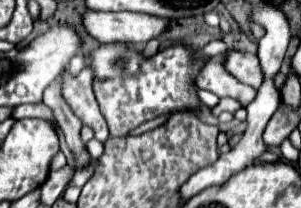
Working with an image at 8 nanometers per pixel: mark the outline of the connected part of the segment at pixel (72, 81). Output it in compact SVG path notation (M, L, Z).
M83 68L79 76L71 76L69 72L65 72L63 76L65 76L63 96L67 98L71 110L77 114L77 118L83 124L93 126L97 140L105 142L109 138L109 128L103 114L99 112L99 104L95 102L95 94L91 90L93 82L91 68Z

